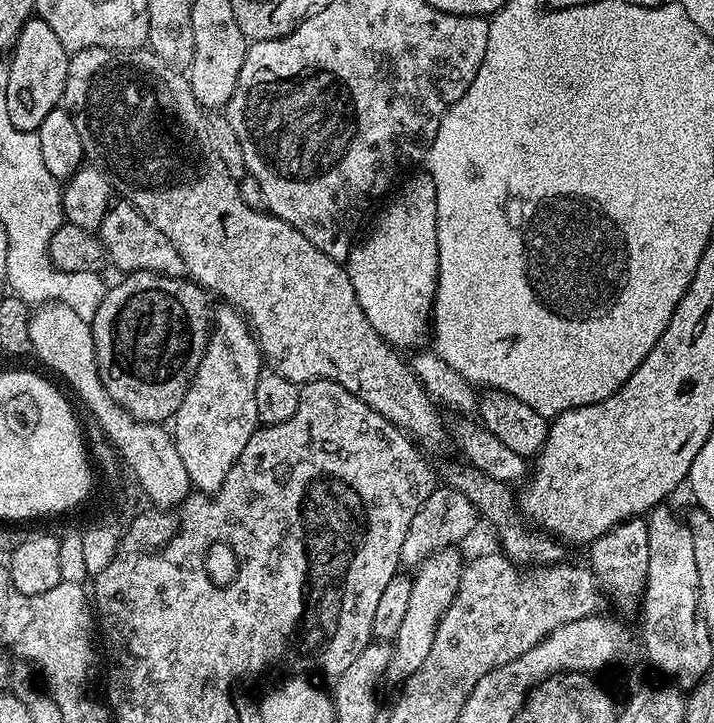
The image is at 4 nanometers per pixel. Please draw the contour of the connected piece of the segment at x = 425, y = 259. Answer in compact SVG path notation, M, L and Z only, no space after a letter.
M423 174L424 176L412 176L400 189L395 189L396 197L389 202L384 208L384 213L376 220L376 225L372 228L372 233L361 239L359 243L352 249L349 254L346 267L348 269L348 277L354 286L354 294L358 298L358 306L362 306L362 314L366 314L366 318L370 320L370 326L374 326L374 330L378 330L378 334L387 344L391 344L397 350L405 350L404 348L415 349L420 339L430 332L430 321L432 318L432 304L436 300L436 279L438 278L438 190L434 186L431 175Z

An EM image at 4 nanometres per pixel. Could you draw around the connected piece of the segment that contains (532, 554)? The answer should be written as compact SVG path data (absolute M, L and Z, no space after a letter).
M467 462L459 463L445 466L444 476L442 472L443 483L449 488L466 494L466 498L470 498L470 502L475 506L477 513L483 519L485 516L492 523L492 528L496 531L497 538L500 539L502 546L500 548L505 556L520 566L559 564L565 559L563 552L565 549L562 547L561 541L551 535L541 534L539 531L521 523L518 519L517 509L514 507L513 493L512 496L508 493L509 485L505 481L484 476Z

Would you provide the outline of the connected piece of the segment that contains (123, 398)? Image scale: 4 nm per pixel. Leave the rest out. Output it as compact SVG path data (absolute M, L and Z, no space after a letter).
M134 272L123 277L121 284L116 284L105 291L102 302L98 306L98 310L94 314L94 318L90 321L94 350L96 351L96 366L102 386L105 387L106 394L120 404L122 410L126 410L133 416L136 421L142 423L154 423L163 425L165 422L171 421L176 414L179 406L182 404L183 396L187 394L187 388L191 385L195 372L202 362L203 352L207 348L208 335L210 329L210 307L208 308L209 297L206 295L205 289L199 284L188 278L179 276L162 276L158 272Z

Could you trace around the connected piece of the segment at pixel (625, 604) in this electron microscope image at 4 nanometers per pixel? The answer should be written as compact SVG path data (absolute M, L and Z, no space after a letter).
M639 517L625 520L599 536L587 549L592 559L590 569L599 589L612 598L622 610L636 608L643 597L648 574L648 530L647 521Z

